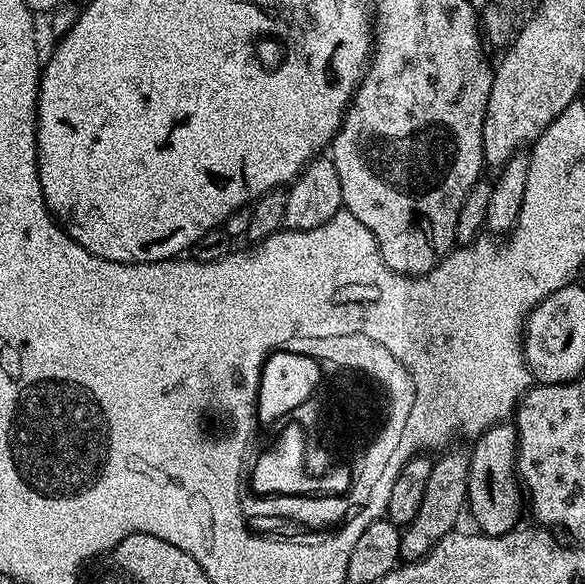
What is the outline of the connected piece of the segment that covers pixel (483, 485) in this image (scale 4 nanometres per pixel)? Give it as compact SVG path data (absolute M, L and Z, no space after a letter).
M509 420L499 421L491 429L485 429L473 442L474 450L469 450L470 470L466 484L466 503L468 513L474 516L477 532L485 533L488 537L499 537L519 528L524 513L524 493L516 476L516 454L518 452L518 431Z

